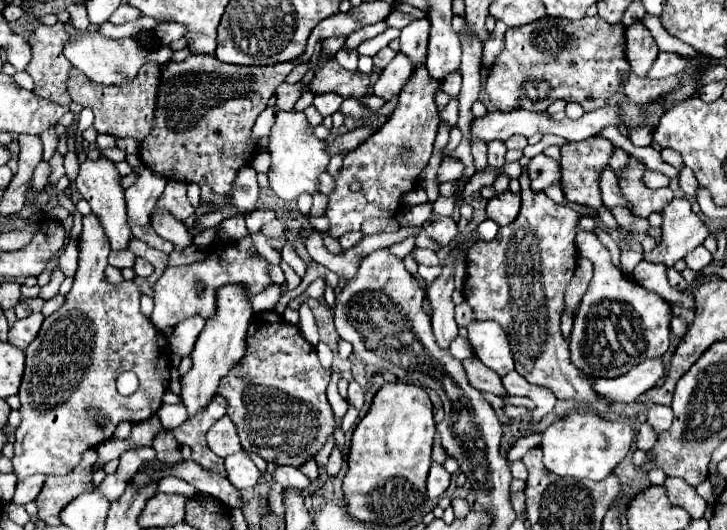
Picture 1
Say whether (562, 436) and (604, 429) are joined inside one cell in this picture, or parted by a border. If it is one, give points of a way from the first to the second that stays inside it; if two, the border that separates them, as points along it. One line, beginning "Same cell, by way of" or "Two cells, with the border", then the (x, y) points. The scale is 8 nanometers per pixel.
Same cell, by way of (590, 428)

